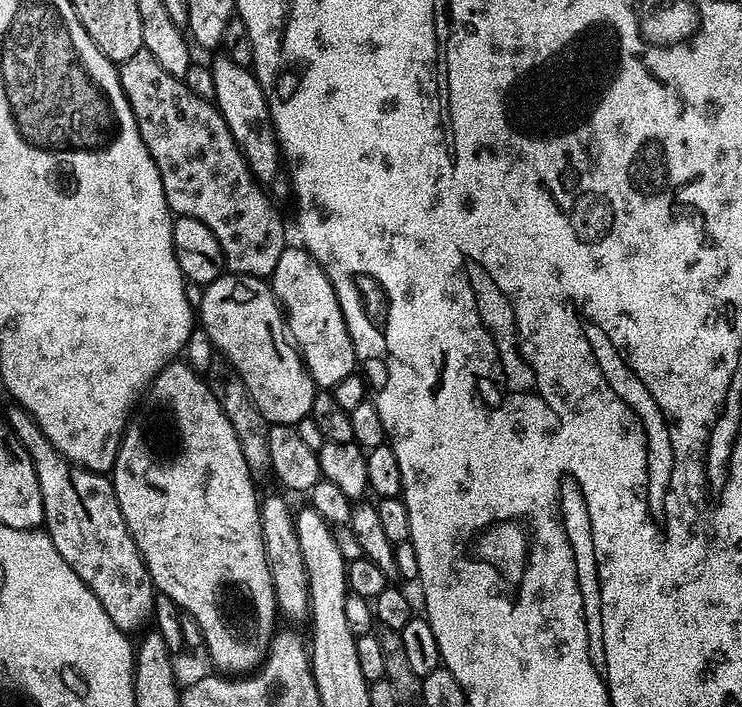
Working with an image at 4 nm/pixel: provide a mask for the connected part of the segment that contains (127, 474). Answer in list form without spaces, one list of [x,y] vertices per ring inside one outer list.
[[[173,362],[166,365],[152,381],[143,400],[139,405],[139,408],[141,407],[140,413],[138,413],[138,408],[138,411],[131,417],[130,423],[124,429],[120,448],[116,451],[116,462],[113,464],[110,473],[123,527],[126,529],[127,535],[131,536],[136,544],[136,549],[140,551],[141,558],[144,559],[144,565],[148,568],[148,573],[152,579],[153,589],[159,595],[170,597],[177,608],[194,617],[198,622],[198,626],[204,635],[206,653],[208,652],[209,658],[221,668],[217,669],[224,674],[251,673],[263,665],[268,655],[274,629],[277,627],[275,624],[276,616],[278,617],[278,605],[272,585],[270,566],[264,549],[264,535],[260,525],[260,504],[258,503],[258,496],[256,500],[256,488],[252,485],[255,484],[254,477],[246,466],[246,458],[242,458],[242,446],[238,446],[234,426],[230,426],[230,418],[226,418],[222,406],[208,389],[207,383],[187,363]]]

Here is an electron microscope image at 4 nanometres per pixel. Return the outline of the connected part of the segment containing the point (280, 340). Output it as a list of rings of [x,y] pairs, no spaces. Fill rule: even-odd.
[[[239,274],[220,275],[212,284],[203,289],[201,304],[198,307],[198,320],[212,340],[213,349],[223,354],[223,357],[242,378],[248,395],[256,403],[257,410],[267,418],[269,425],[295,426],[311,413],[312,400],[316,396],[317,389],[312,383],[312,377],[309,376],[299,351],[286,339],[286,320],[276,297],[270,291],[267,279]]]

